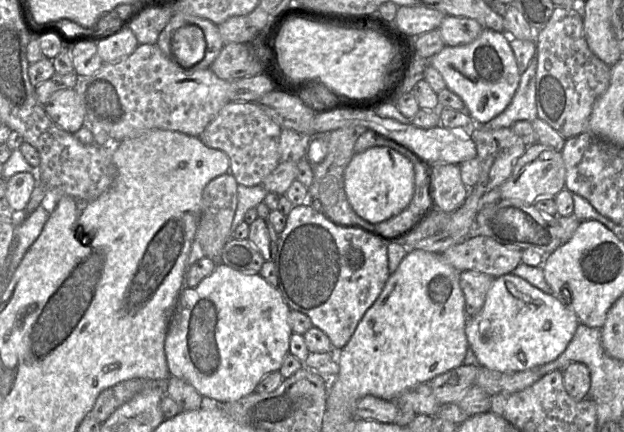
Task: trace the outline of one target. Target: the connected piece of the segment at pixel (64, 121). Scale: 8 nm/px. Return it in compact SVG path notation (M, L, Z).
M74 89L55 92L44 105L44 111L55 124L71 134L86 124L85 108Z

